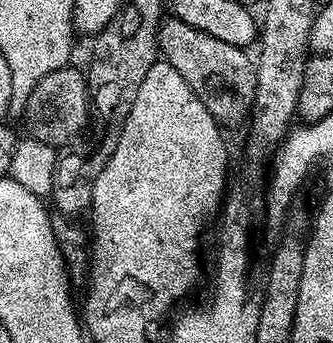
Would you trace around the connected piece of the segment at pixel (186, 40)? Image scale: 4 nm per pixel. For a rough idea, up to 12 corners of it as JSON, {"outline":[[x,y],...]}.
{"outline":[[183,20],[158,28],[219,125],[251,115],[258,70],[247,49]]}

